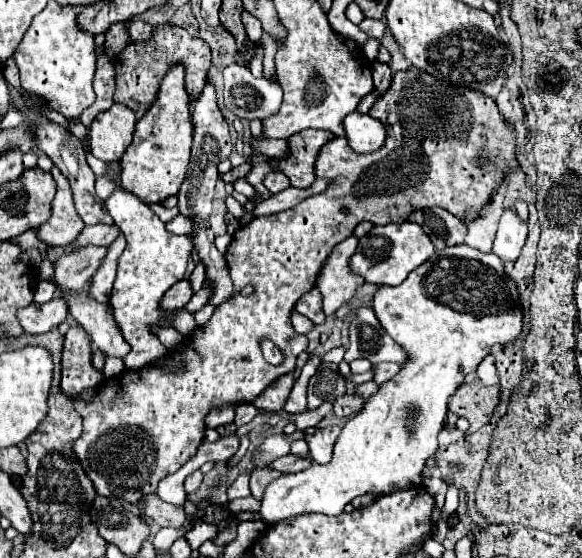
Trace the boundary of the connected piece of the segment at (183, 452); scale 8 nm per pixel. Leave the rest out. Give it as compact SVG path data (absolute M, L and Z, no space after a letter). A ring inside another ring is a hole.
M410 68L394 74L390 88L370 108L370 116L380 120L386 128L386 142L380 150L358 154L350 148L348 138L332 138L322 146L316 158L316 176L332 182L324 194L308 196L290 210L254 218L234 232L226 250L226 262L236 294L224 302L224 306L218 306L208 324L186 338L184 346L172 354L174 362L186 364L184 370L174 374L164 374L160 368L130 370L128 374L118 374L100 382L92 402L86 404L80 398L74 398L74 406L84 420L84 432L74 442L74 450L100 496L116 496L130 504L140 504L146 496L156 492L160 478L174 474L196 454L196 448L204 438L204 416L210 408L248 404L252 398L262 394L268 384L294 370L296 356L306 350L308 340L292 328L290 314L298 298L314 288L318 272L322 270L332 248L354 234L358 222L368 220L372 224L400 224L410 212L428 206L440 206L460 220L474 220L488 204L504 176L516 168L514 132L500 116L496 102L492 98L484 98L484 94L432 78L422 70ZM342 208L346 208L348 214L342 214ZM244 286L254 286L254 292L250 296L240 296ZM262 338L270 338L282 350L284 362L280 366L270 366L264 360L258 346Z

